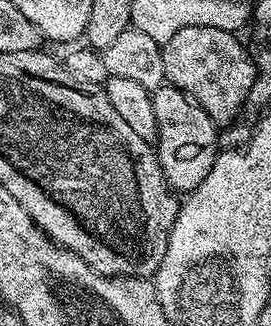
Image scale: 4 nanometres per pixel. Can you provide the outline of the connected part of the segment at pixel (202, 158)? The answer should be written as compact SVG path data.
M164 84L152 90L155 119L157 120L157 136L155 138L155 152L157 161L166 181L178 194L188 195L207 179L207 171L215 163L219 152L217 133L219 127L182 89L174 85Z

